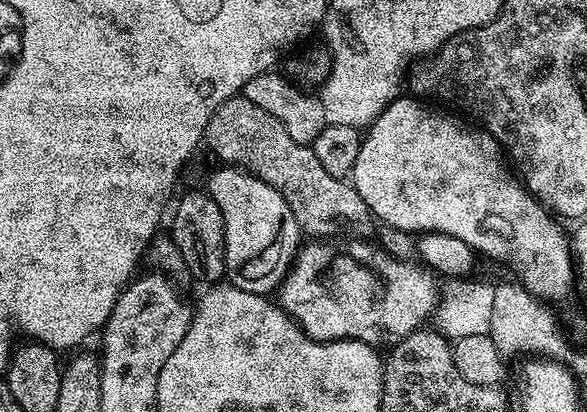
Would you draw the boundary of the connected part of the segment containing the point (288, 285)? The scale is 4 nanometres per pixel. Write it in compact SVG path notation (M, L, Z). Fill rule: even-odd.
M312 238L297 251L292 267L284 275L278 289L278 306L292 317L292 321L310 338L315 340L357 340L373 346L391 346L402 342L411 332L417 331L424 319L433 315L438 303L436 296L437 273L420 262L408 258L389 256L375 243L367 244L364 240L352 240L344 248L341 256L336 256L340 248L328 238ZM356 276L368 276L364 280L364 289L360 296L356 293Z

